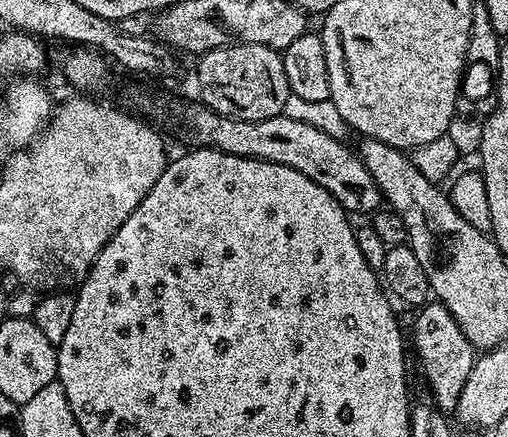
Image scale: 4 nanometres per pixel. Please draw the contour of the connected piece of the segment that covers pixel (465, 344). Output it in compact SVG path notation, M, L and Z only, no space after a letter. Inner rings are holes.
M429 300L416 311L413 318L413 342L411 338L411 350L417 353L417 362L421 365L421 374L425 377L425 382L429 385L428 393L433 402L443 412L456 411L459 404L459 396L463 392L463 384L467 384L467 376L471 372L475 361L475 347L463 334L459 324L451 316L451 312L446 308L445 303L440 300Z

